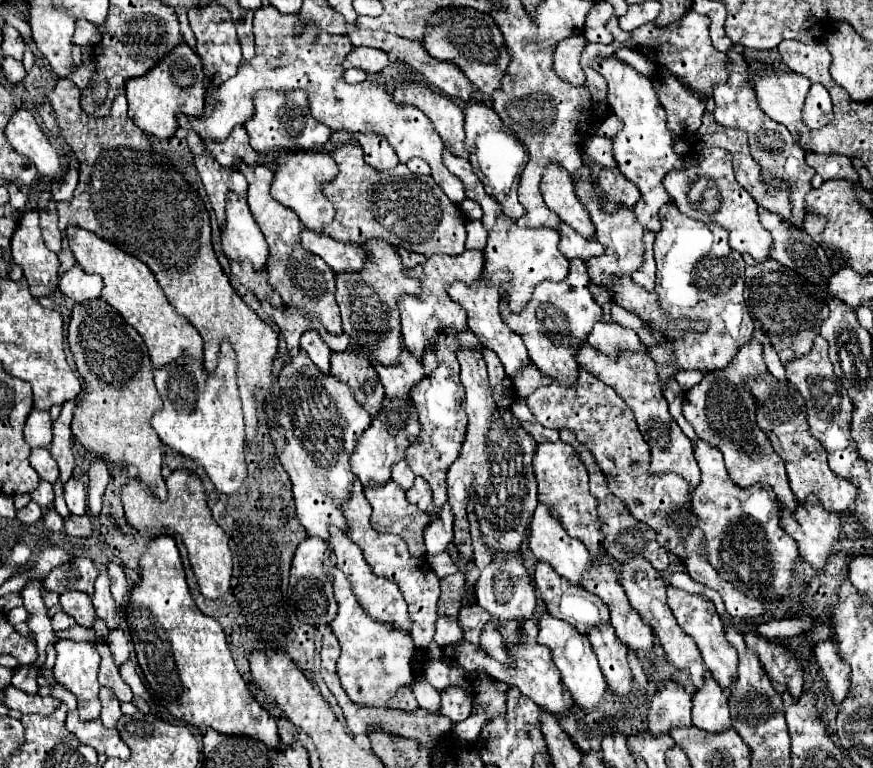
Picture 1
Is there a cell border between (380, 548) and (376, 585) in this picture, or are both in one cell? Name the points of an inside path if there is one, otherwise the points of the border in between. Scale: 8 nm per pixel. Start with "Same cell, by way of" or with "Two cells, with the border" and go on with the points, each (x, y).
Two cells, with the border (348, 533), (349, 538), (363, 551), (363, 556), (367, 564), (373, 569), (373, 572), (383, 576), (383, 578), (394, 580), (399, 585), (408, 610)

